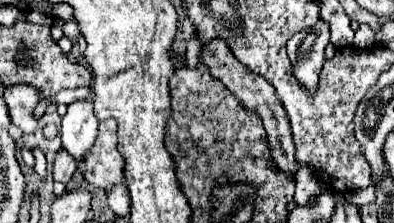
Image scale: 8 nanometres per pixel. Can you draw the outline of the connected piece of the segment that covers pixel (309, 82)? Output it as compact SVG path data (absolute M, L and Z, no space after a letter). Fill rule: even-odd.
M318 20L312 28L294 34L286 44L294 74L308 90L314 90L314 86L318 84L318 74L326 60L324 48L328 46L328 42L330 28L324 20Z

